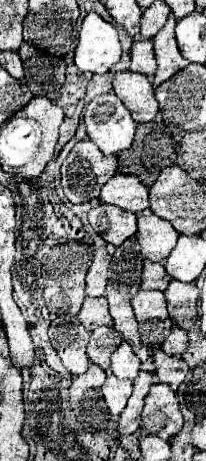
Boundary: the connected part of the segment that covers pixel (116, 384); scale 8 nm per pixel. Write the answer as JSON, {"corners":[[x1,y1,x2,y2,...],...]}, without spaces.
{"corners":[[109,373,101,391,109,413,119,415,121,409,125,409,125,401,129,399,129,393,133,391,133,387,131,387,131,381,121,381]]}

